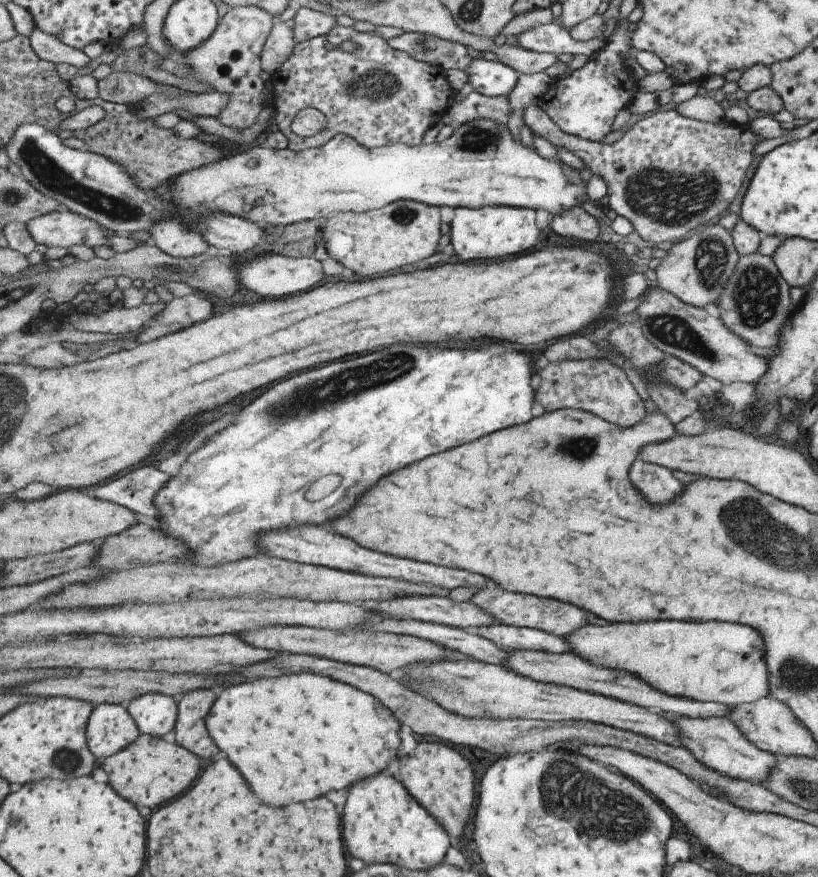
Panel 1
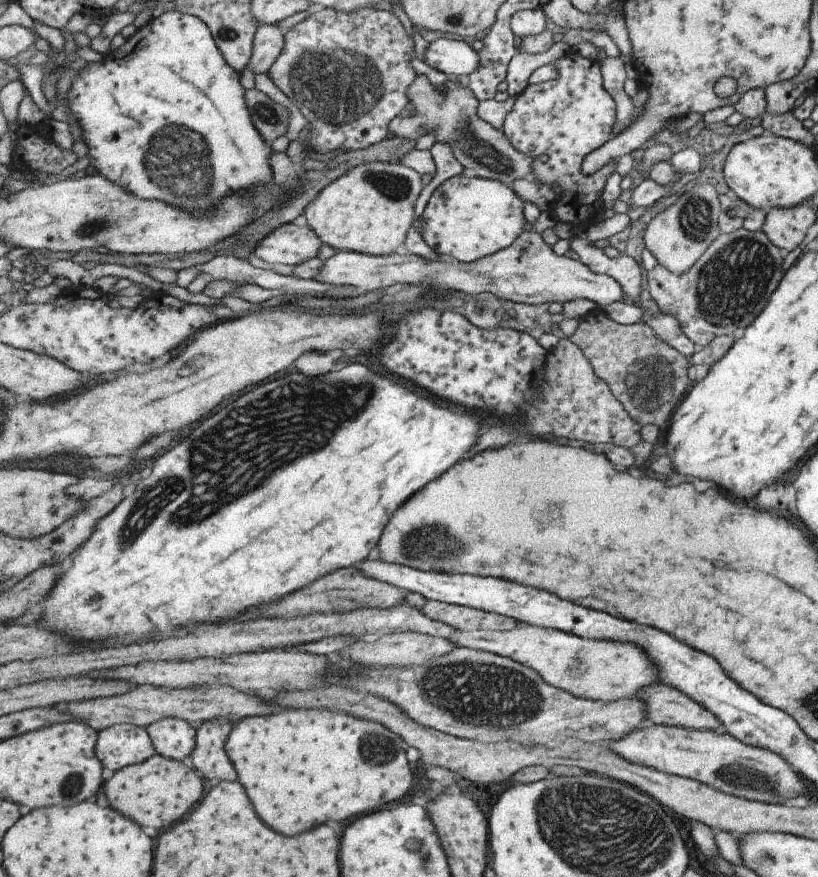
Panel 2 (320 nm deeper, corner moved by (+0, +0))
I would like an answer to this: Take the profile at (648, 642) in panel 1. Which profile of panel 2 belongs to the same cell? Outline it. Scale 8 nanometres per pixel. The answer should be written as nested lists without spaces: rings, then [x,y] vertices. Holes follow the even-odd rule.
[[[526,623],[519,624],[515,630],[511,631],[459,631],[455,632],[451,638],[451,642],[459,644],[461,647],[491,652],[500,656],[505,656],[520,662],[524,666],[533,668],[541,674],[548,684],[561,688],[567,693],[571,693],[572,697],[580,697],[583,699],[591,699],[603,702],[615,702],[615,700],[633,700],[637,699],[637,692],[649,684],[659,684],[661,680],[657,678],[657,670],[653,666],[653,662],[649,662],[647,654],[643,654],[641,648],[637,648],[637,644],[629,644],[629,642],[619,642],[619,640],[586,640],[562,632],[555,628],[540,628]]]

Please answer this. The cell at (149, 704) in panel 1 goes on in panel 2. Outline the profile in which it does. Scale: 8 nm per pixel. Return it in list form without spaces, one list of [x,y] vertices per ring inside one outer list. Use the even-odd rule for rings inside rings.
[[[164,718],[147,728],[156,753],[174,760],[191,757],[197,744],[197,730],[181,718]]]

